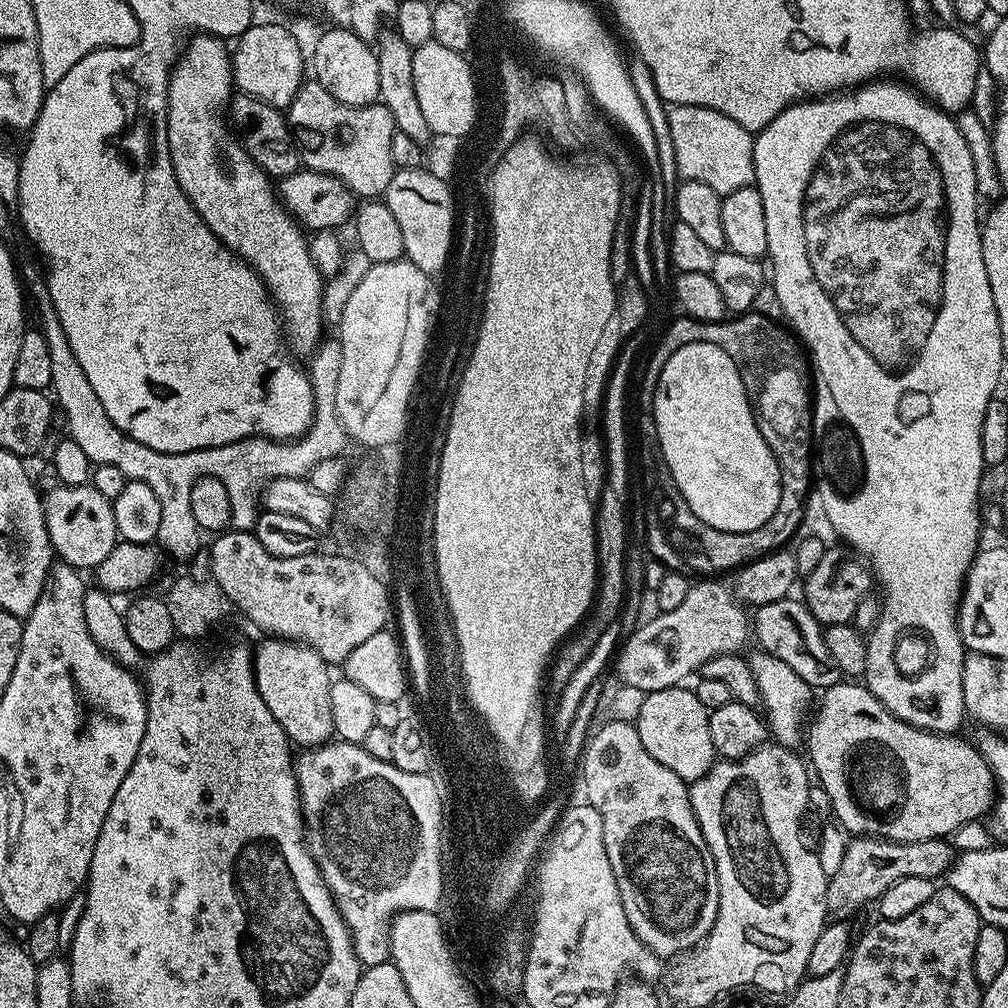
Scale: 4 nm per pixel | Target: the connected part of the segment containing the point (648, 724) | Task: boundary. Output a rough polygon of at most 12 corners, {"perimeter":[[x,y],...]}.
{"perimeter":[[688,686],[649,692],[634,721],[654,762],[685,782],[718,759]]}

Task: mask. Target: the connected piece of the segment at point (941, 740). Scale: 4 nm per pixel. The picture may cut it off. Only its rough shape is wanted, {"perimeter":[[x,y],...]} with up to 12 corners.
{"perimeter":[[819,693],[811,771],[839,827],[894,842],[987,817],[973,741]]}

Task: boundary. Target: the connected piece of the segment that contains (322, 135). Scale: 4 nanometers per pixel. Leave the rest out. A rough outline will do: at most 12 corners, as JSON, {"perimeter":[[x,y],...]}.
{"perimeter":[[312,78],[286,115],[303,167],[357,197],[397,169],[386,105],[346,106]]}

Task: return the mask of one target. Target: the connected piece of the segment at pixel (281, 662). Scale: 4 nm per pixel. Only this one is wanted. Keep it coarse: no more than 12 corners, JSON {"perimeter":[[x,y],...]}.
{"perimeter":[[264,638],[252,669],[293,745],[334,736],[330,666],[308,644]]}

